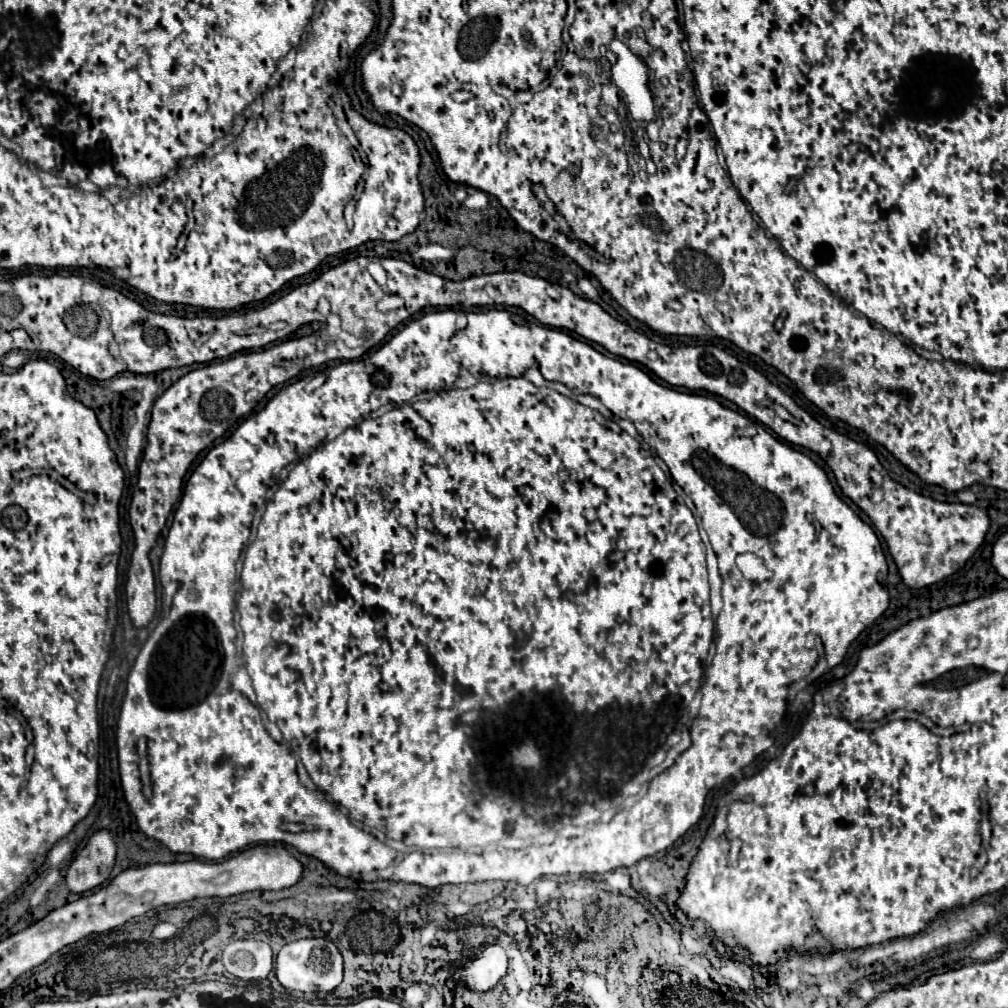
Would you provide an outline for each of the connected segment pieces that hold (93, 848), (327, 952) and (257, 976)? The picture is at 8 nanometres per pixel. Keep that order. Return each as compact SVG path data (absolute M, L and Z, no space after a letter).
M97 830L89 840L87 846L75 856L67 870L67 888L75 894L83 894L87 890L97 888L105 882L111 874L115 864L117 846L109 830Z
M305 938L285 944L275 958L275 974L283 988L299 992L331 992L343 980L344 963L337 946L325 938Z
M239 940L225 946L221 962L225 972L239 980L261 980L273 968L273 952L265 942Z

